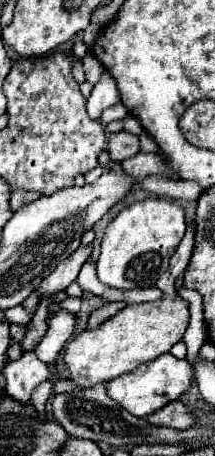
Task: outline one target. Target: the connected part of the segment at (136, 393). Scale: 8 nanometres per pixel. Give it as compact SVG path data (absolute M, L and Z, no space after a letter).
M165 353L151 363L139 365L135 371L125 373L109 383L105 383L107 393L111 399L115 399L123 409L137 417L147 417L147 413L155 413L157 409L165 407L171 401L177 401L183 393L187 393L193 385L195 369L193 363L187 359L177 359L171 353Z

